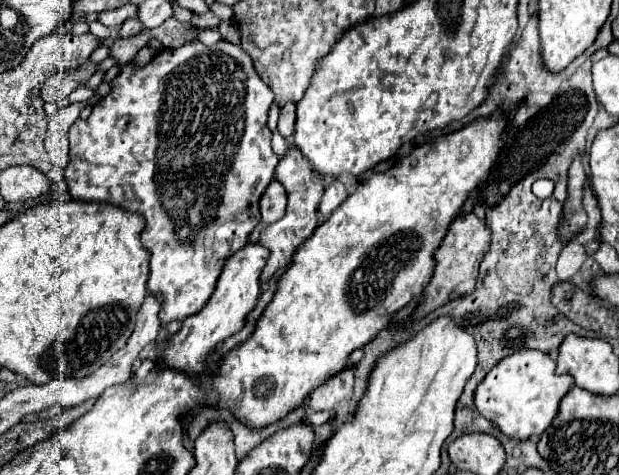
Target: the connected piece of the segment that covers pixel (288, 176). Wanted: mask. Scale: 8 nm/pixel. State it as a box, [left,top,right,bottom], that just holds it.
[259,147,325,283]

